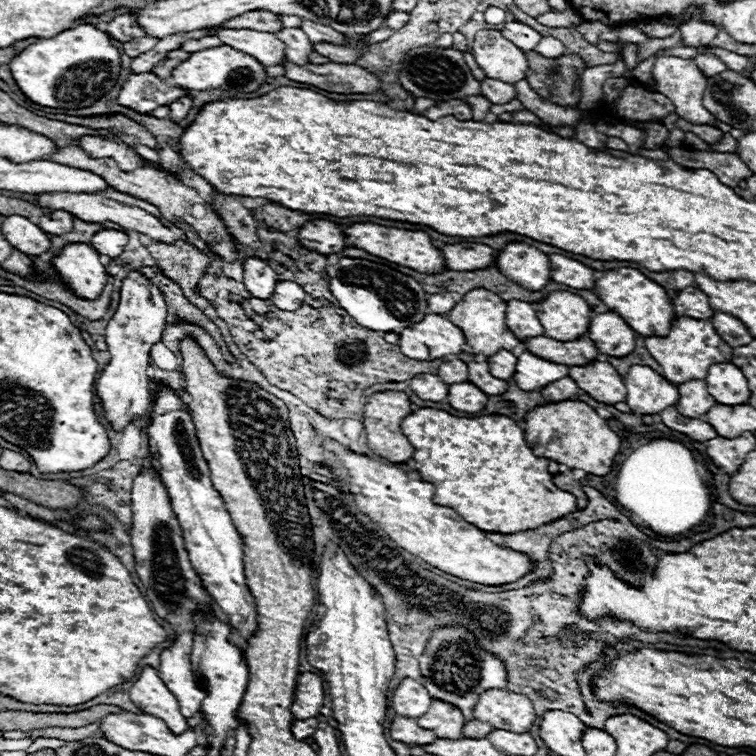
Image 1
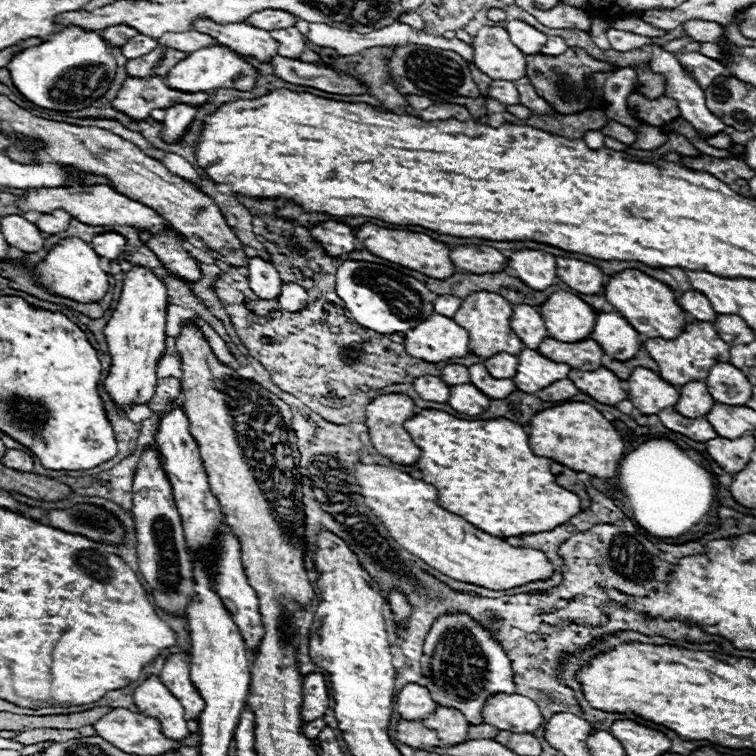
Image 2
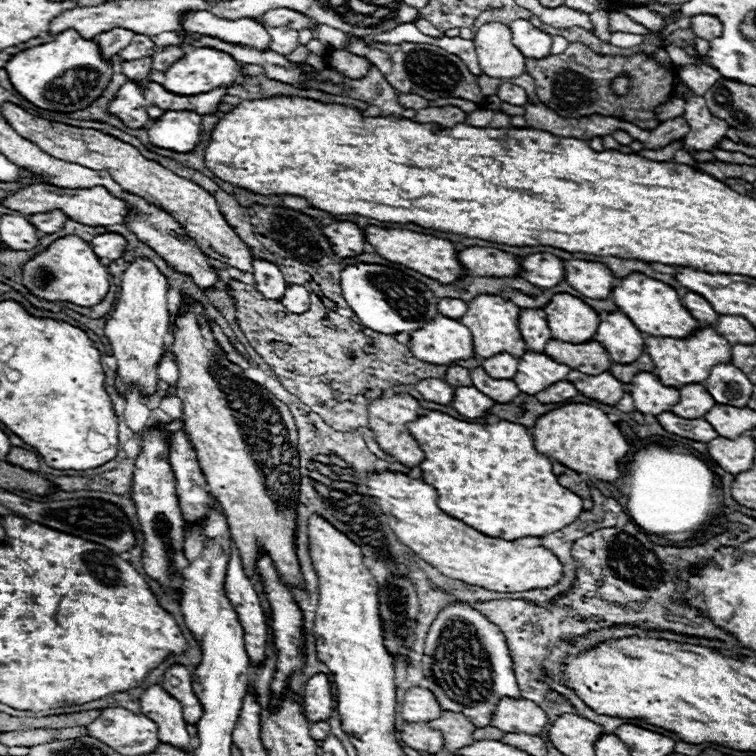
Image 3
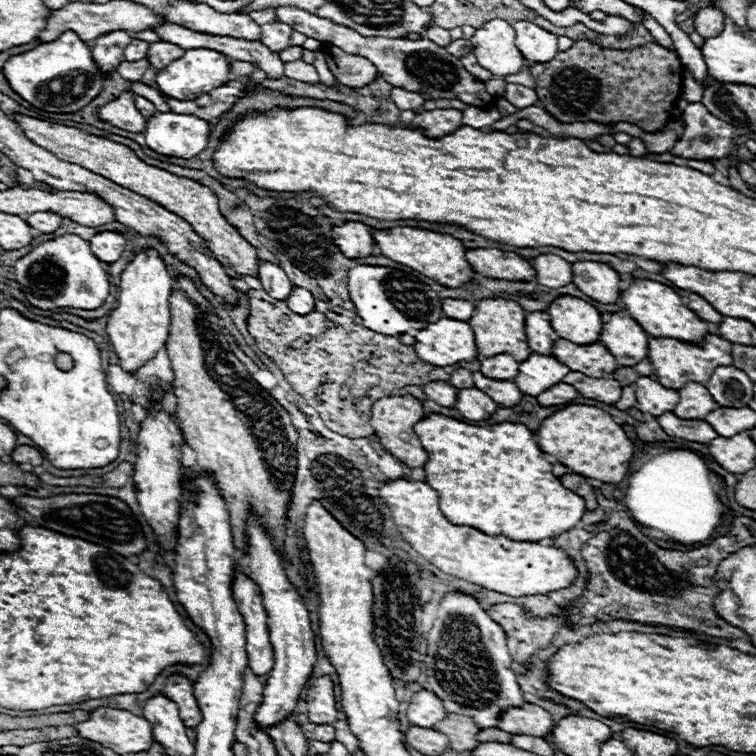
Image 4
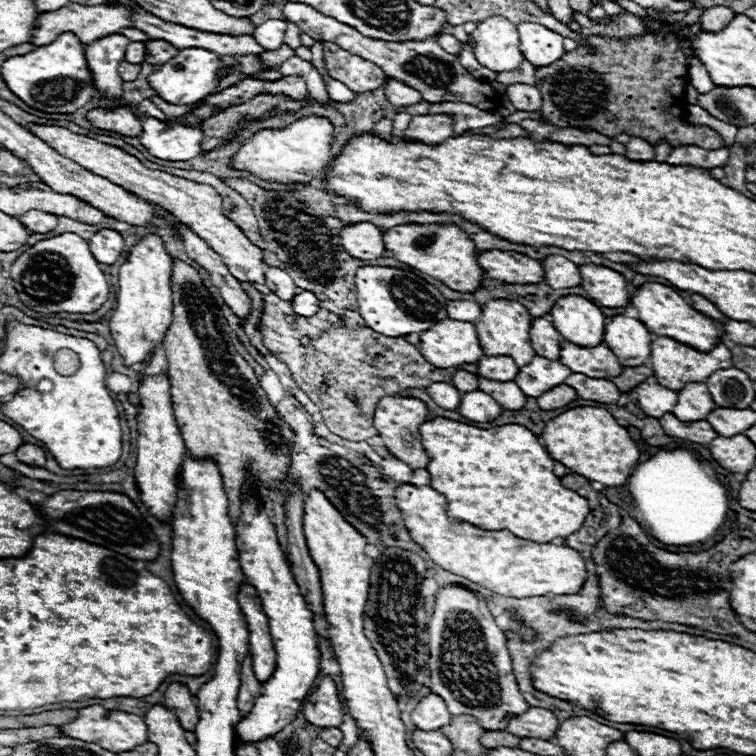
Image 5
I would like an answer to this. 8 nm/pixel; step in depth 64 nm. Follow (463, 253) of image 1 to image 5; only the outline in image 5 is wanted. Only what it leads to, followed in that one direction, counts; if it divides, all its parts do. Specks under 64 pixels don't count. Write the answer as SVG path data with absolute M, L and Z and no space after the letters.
M488 250L478 254L478 264L488 278L506 280L510 284L542 284L542 264L518 252Z

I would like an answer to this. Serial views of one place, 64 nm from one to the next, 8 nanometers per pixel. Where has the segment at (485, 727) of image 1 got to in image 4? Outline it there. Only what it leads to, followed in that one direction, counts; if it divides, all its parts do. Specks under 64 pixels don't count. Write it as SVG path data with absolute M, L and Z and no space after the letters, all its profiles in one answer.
M486 728L486 730L482 730L478 734L476 740L478 742L504 742L504 744L508 744L510 742L510 734L508 732L502 732L498 728Z

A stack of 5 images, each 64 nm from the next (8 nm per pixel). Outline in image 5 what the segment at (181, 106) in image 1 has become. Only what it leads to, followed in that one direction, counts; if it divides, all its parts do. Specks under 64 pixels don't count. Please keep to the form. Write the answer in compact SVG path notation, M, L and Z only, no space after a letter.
M146 118L142 122L140 142L154 158L174 162L192 160L202 152L202 128L186 128L180 124L166 124L156 118Z

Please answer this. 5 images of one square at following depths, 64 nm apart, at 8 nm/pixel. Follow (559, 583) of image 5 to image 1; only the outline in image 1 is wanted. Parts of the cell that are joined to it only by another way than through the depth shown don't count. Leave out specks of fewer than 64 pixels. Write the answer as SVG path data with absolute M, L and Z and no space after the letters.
M326 440L328 450L334 450L348 468L350 492L356 496L356 506L368 514L380 528L406 552L422 558L430 566L484 586L502 586L524 578L534 570L534 562L528 554L512 548L502 548L488 540L482 530L468 524L462 516L446 506L432 502L434 486L424 480L412 480L408 474L392 464L380 464L372 458L346 452L338 442Z

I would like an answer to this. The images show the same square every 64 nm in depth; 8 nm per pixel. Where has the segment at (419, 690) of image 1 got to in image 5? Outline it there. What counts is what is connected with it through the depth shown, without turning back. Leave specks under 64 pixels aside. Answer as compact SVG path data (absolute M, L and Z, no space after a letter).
M428 694L426 698L422 698L416 706L416 710L412 712L412 722L416 724L416 728L420 730L440 730L442 726L450 724L452 714L446 708L446 702L440 696Z

